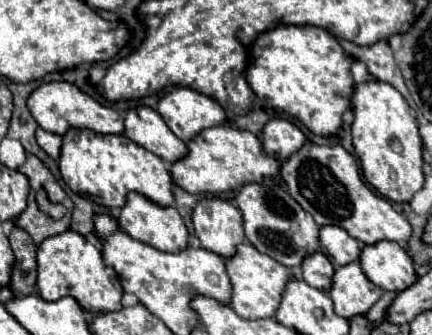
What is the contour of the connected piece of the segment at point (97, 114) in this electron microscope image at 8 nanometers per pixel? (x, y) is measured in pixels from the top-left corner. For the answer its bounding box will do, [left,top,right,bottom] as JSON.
[28,81,124,135]

